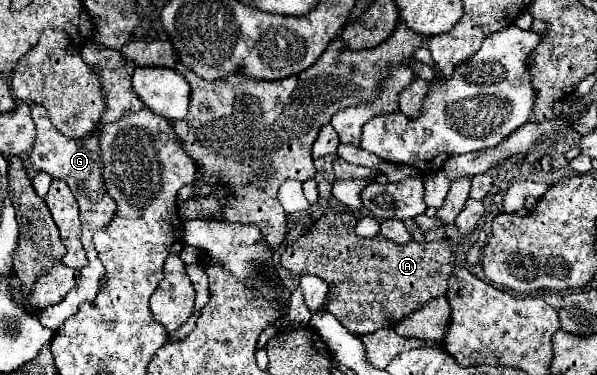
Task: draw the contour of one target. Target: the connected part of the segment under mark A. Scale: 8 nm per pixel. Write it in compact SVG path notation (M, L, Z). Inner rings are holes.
M334 156L314 160L316 182L320 192L322 210L316 222L290 244L280 256L280 266L290 274L316 274L330 286L328 310L338 322L356 336L376 332L380 328L394 328L404 316L416 312L430 298L444 296L448 290L448 276L456 268L456 242L440 238L438 242L420 244L410 240L396 244L382 234L374 238L362 238L354 232L356 216L350 210L340 210L332 196Z

